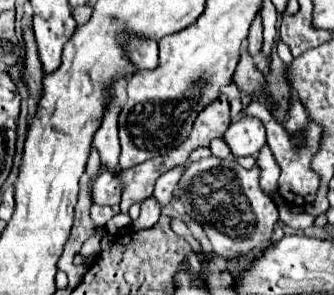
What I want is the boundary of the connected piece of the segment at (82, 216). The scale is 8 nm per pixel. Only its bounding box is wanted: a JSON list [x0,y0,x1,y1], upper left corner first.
[59,177,97,269]

